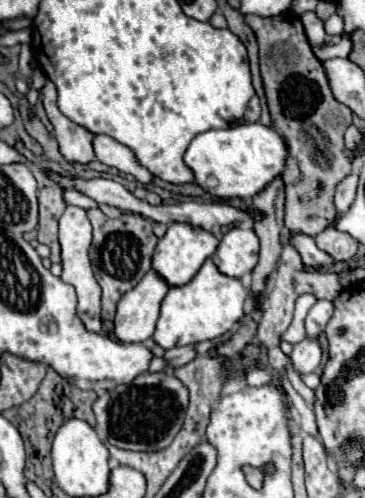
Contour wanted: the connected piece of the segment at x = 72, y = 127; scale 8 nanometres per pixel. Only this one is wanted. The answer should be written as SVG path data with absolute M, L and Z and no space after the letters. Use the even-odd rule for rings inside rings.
M48 81L42 89L42 103L44 103L44 109L48 113L48 119L54 125L54 137L60 145L62 155L70 163L92 161L94 159L94 147L92 147L94 133L82 125L72 123L68 117L64 117L56 105L56 97L58 97L56 85L52 81Z

